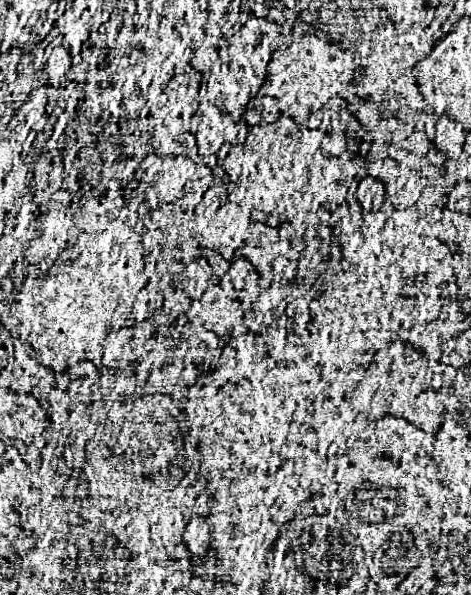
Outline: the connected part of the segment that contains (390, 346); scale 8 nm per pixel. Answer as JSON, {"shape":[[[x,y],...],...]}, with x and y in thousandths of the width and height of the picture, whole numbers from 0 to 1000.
{"shape":[[[847,565],[830,568],[822,578],[813,578],[813,585],[805,585],[775,625],[775,635],[762,649],[762,676],[775,689],[783,689],[792,699],[809,699],[809,696],[839,696],[847,699],[860,676],[873,672],[877,666],[885,666],[890,659],[898,659],[907,649],[898,642],[898,629],[907,618],[911,602],[868,582],[860,571],[851,571]]]}

